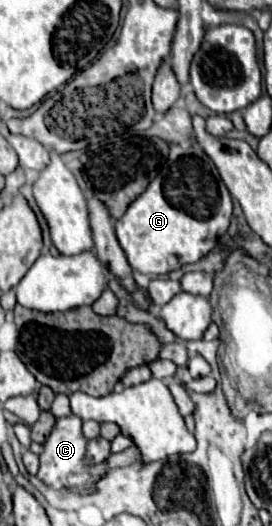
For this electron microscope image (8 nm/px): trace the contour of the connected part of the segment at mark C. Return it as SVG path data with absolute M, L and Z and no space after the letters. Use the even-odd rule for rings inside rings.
M71 413L67 417L57 417L49 437L43 443L43 453L39 455L39 473L37 473L37 477L45 485L49 485L51 489L63 489L63 487L69 487L67 477L71 473L85 473L89 479L83 485L83 489L79 489L79 491L81 493L93 493L97 481L101 481L107 475L107 471L109 471L107 459L97 463L97 465L87 463L87 437L83 435L83 421L81 421L81 417L77 417L75 413Z

